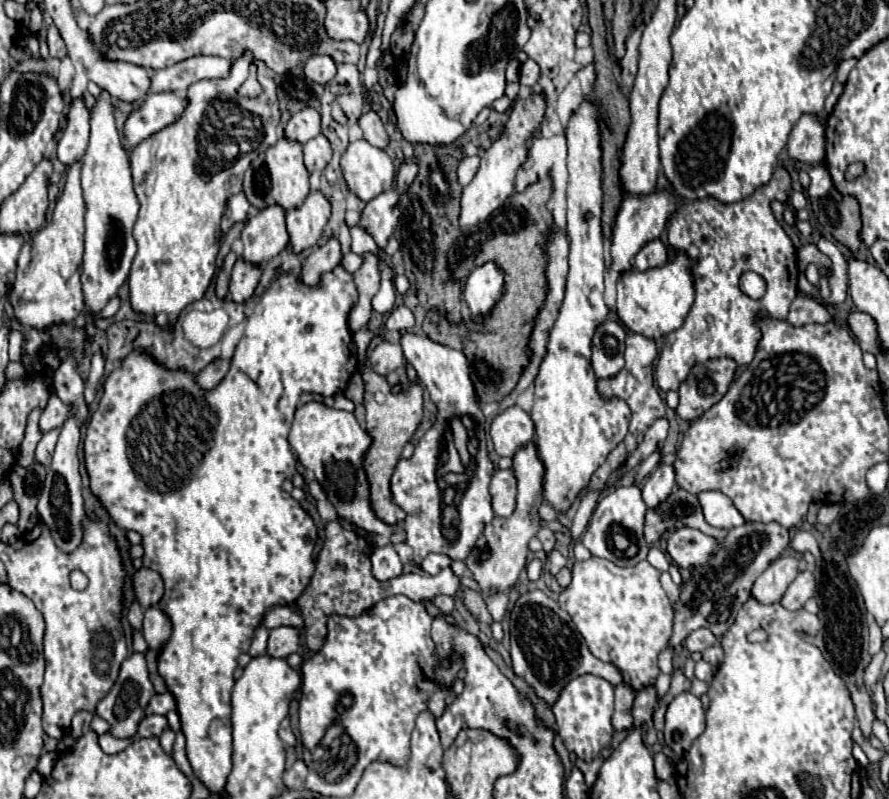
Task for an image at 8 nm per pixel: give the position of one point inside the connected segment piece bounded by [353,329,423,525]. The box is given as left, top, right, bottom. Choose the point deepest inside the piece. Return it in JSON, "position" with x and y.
{"position":[391,419]}

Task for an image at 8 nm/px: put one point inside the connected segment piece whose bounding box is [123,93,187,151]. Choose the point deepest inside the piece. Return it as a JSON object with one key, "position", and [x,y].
{"position":[158,110]}

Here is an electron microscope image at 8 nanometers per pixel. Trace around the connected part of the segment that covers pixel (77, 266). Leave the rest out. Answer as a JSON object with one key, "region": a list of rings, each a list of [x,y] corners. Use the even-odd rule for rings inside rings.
{"region":[[[79,161],[69,167],[67,183],[57,201],[51,223],[24,243],[17,259],[17,279],[9,293],[9,301],[15,319],[31,329],[43,331],[51,325],[71,323],[85,307],[81,291],[85,201],[79,183],[79,171]]]}

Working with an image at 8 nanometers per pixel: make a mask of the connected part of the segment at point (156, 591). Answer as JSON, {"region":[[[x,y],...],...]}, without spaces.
{"region":[[[141,567],[133,575],[133,589],[139,605],[147,609],[157,605],[159,599],[163,597],[163,579],[159,577],[159,573]]]}

